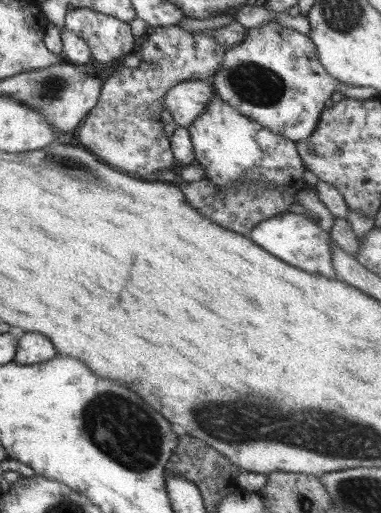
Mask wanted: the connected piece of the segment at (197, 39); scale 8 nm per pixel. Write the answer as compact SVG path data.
M180 26L156 27L147 30L147 38L139 46L141 62L139 66L115 69L113 74L103 82L102 91L95 108L87 113L83 124L75 131L79 143L101 162L136 178L152 179L153 173L172 168L176 160L172 153L169 137L164 129L160 112L167 91L178 83L187 80L205 80L221 67L226 47L217 42L213 30L204 29L189 32Z

